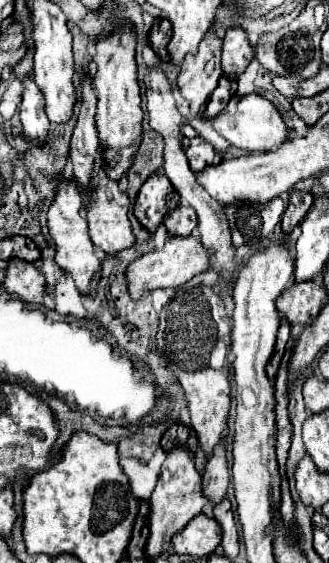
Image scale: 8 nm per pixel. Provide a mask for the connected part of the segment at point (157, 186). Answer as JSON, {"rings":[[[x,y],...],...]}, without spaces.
{"rings":[[[154,174],[146,180],[146,186],[140,188],[134,204],[134,214],[146,230],[156,232],[164,216],[178,204],[180,196],[170,184],[170,180],[162,174]]]}

